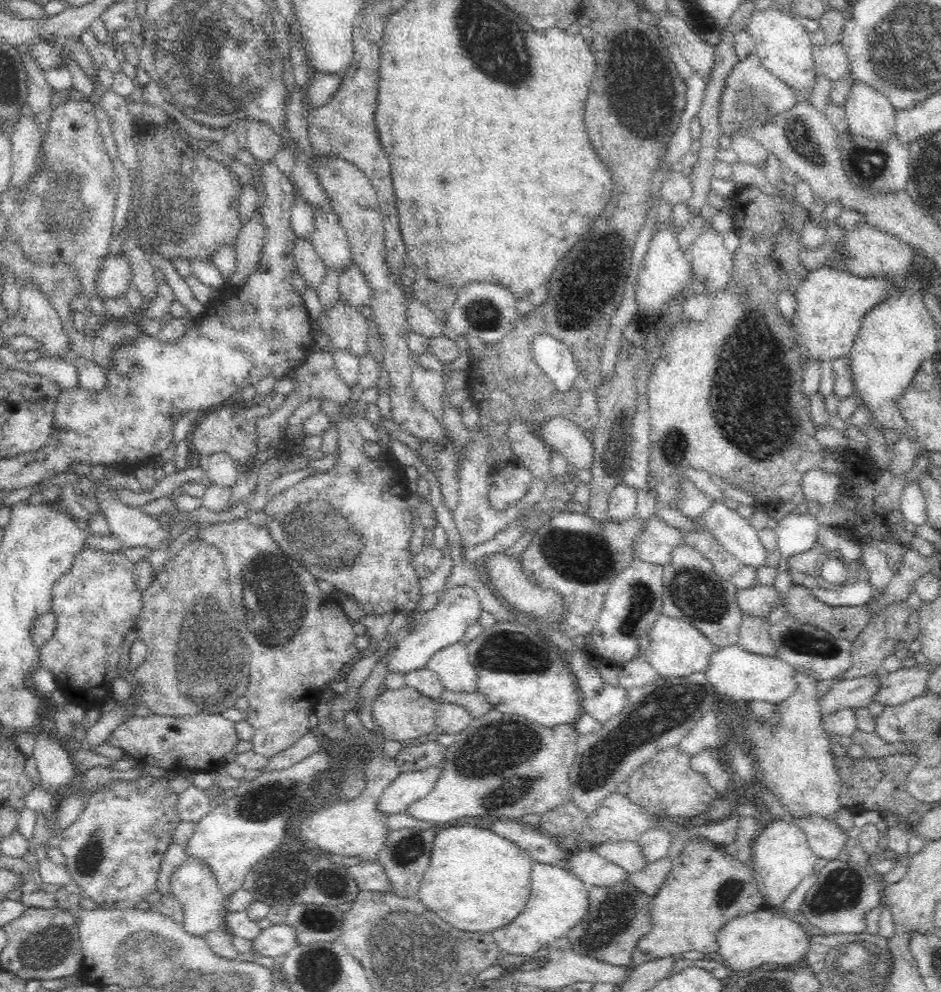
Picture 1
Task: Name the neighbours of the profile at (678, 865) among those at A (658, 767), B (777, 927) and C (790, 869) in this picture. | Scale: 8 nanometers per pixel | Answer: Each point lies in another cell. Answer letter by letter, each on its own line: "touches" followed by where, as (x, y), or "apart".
A: apart
B: touches (728, 922)
C: touches (757, 888)

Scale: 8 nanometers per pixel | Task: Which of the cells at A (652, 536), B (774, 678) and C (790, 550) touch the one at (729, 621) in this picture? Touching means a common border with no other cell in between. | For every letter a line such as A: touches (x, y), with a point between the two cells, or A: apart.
A: touches (673, 554)
B: touches (728, 645)
C: apart

